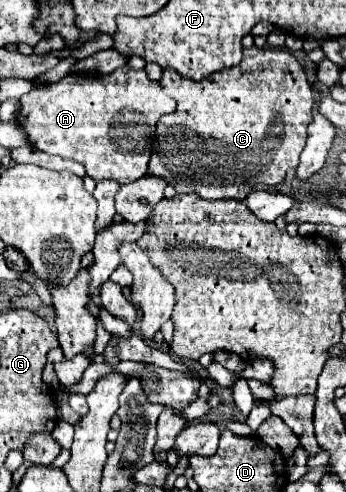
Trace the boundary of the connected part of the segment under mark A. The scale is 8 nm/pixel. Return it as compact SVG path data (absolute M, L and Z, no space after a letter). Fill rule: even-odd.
M129 67L115 69L109 75L65 75L57 83L31 89L19 101L21 111L17 121L21 127L25 123L23 129L35 149L81 163L95 181L115 179L119 183L131 183L145 175L155 125L161 115L175 111L175 99L163 93L159 81L151 81L143 69Z

